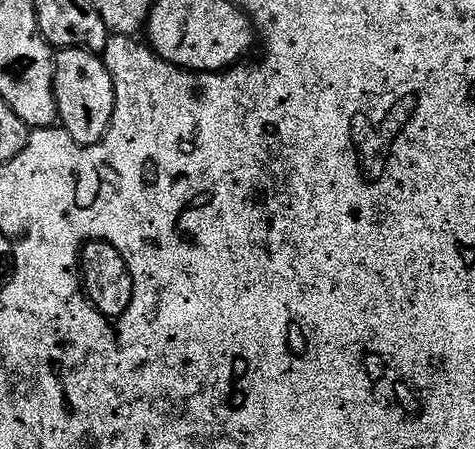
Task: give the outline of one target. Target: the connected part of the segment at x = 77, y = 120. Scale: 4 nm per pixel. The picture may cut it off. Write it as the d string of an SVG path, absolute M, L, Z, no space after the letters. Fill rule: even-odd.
M63 49L54 58L54 94L61 128L78 145L95 145L106 138L114 114L114 80L105 60L86 49Z

